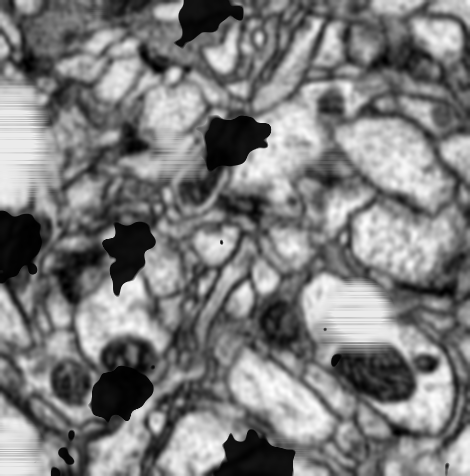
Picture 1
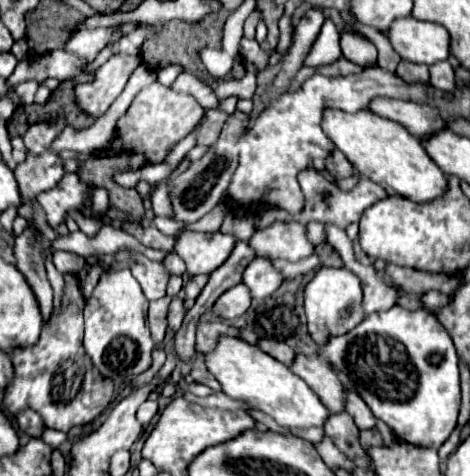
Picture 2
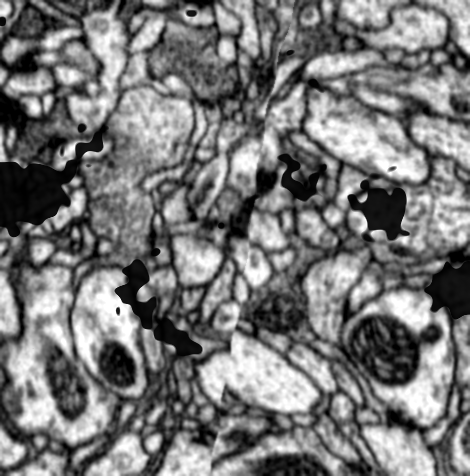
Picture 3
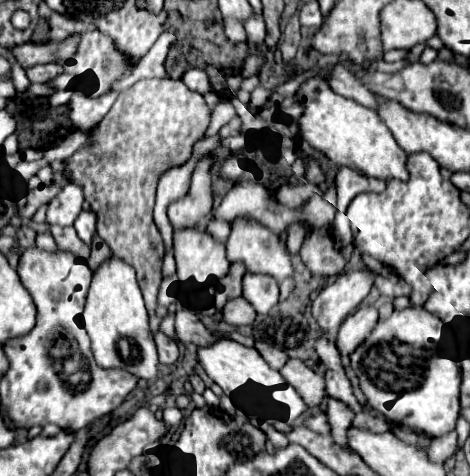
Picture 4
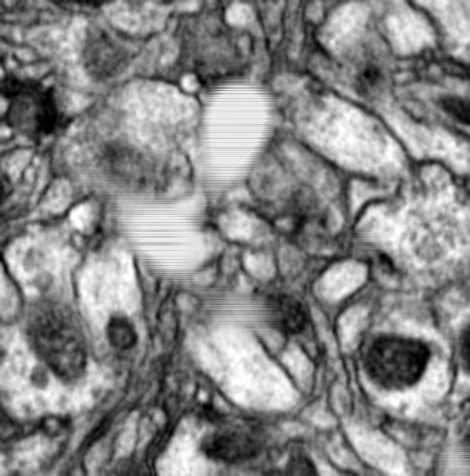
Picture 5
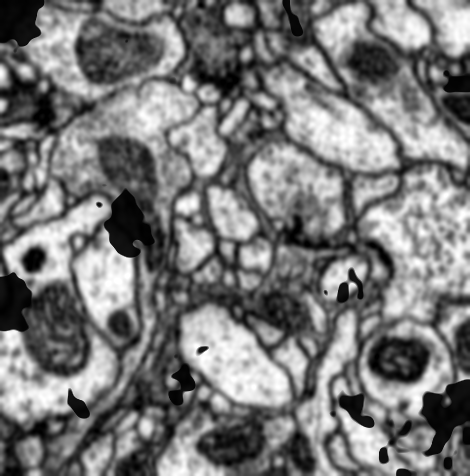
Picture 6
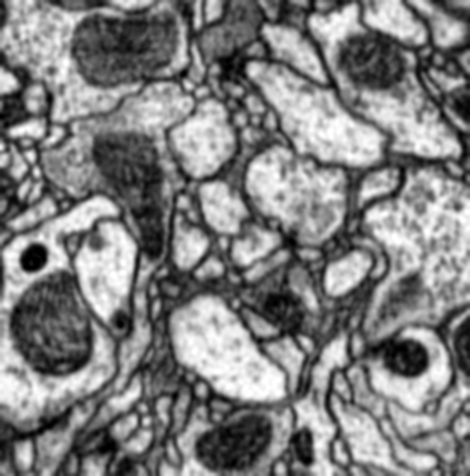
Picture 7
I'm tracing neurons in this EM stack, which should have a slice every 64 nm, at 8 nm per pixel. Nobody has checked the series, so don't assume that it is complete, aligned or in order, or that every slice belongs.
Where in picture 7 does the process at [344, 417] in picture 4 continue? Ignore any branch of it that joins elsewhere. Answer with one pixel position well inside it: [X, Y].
[340, 384]

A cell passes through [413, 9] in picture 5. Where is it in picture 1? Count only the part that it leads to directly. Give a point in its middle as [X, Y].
[445, 40]

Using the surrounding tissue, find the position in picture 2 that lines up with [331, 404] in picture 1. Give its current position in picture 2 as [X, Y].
[328, 400]

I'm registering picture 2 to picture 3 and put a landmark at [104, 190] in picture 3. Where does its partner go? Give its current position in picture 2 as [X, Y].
[91, 180]

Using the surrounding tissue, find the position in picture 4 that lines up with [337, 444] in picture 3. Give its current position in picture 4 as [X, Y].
[329, 458]

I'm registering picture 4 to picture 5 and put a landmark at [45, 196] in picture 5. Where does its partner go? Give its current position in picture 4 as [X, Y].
[52, 207]

